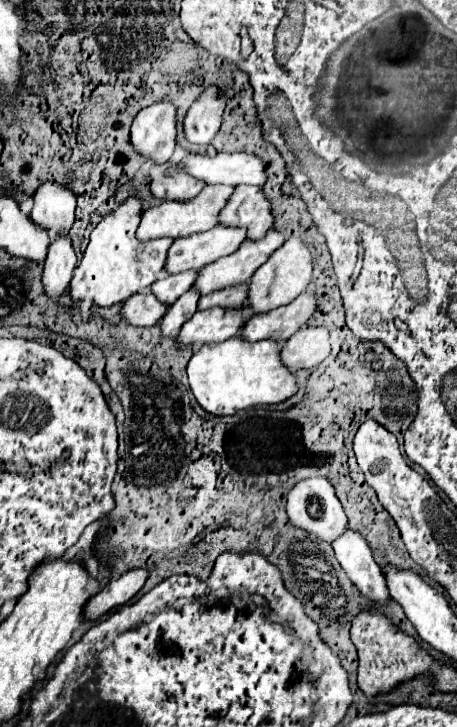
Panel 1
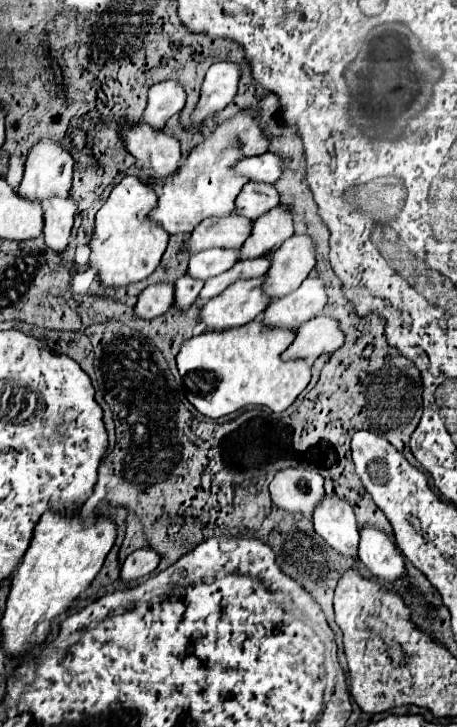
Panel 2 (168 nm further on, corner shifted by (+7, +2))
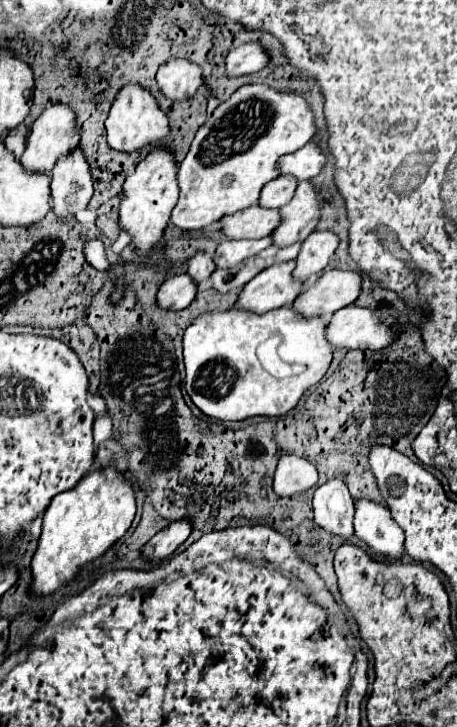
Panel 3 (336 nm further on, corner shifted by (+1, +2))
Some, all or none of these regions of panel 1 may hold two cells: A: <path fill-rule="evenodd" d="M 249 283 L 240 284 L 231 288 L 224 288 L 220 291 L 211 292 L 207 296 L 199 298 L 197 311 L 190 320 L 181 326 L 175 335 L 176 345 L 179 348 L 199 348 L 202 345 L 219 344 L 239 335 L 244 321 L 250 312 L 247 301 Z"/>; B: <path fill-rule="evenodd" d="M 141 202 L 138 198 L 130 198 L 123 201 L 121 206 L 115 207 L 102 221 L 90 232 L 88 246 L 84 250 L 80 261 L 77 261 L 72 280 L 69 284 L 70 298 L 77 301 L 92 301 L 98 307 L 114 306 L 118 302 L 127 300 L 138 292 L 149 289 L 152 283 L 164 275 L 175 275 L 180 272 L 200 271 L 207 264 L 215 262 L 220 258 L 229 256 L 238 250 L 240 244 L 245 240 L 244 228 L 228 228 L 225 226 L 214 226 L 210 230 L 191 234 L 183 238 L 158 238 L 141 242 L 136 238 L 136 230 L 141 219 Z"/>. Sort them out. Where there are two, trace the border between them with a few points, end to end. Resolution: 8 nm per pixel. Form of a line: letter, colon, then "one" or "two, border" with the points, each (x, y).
A: two, border (245, 302), (238, 309), (212, 307), (197, 311)
B: two, border (173, 239), (164, 256), (162, 267), (164, 273)

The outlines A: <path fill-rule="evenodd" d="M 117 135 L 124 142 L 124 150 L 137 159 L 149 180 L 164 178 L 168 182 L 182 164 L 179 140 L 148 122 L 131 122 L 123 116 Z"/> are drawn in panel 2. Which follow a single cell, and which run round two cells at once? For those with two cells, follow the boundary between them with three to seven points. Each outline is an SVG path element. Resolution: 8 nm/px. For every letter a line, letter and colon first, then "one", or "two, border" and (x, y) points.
A: one

